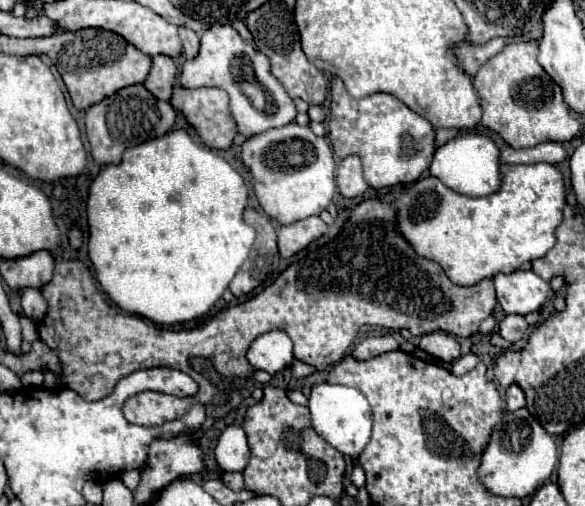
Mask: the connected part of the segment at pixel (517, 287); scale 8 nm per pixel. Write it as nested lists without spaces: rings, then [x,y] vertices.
[[[533,270],[497,274],[493,284],[497,290],[497,302],[505,314],[535,312],[547,302],[549,296],[549,282],[539,278]]]

